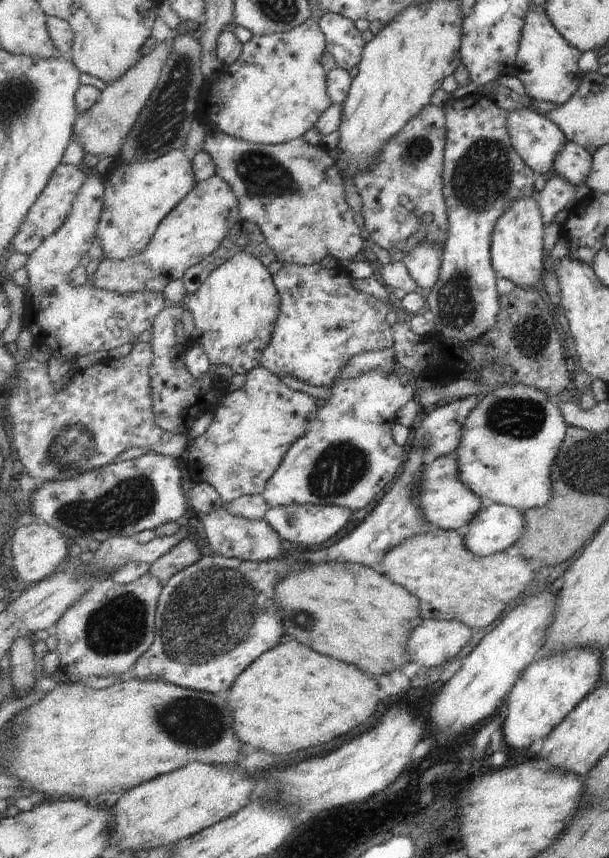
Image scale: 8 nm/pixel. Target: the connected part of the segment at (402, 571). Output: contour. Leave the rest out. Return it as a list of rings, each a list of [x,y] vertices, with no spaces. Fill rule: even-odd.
[[[434,527],[421,536],[405,540],[399,548],[393,548],[385,556],[380,571],[421,600],[425,619],[459,620],[474,632],[491,626],[499,616],[503,617],[505,608],[509,608],[507,604],[533,583],[533,570],[527,568],[525,556],[509,556],[504,552],[477,556],[469,550],[461,533]]]

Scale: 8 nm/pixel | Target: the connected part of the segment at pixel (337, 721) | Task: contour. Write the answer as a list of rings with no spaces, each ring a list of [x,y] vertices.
[[[299,640],[286,641],[264,653],[243,672],[224,695],[236,713],[236,732],[241,742],[273,754],[291,754],[309,746],[325,744],[363,724],[381,701],[381,688],[375,678],[366,678],[356,665],[325,656]]]

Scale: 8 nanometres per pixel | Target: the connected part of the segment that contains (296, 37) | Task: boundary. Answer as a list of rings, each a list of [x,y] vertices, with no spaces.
[[[317,17],[289,32],[254,35],[253,40],[244,43],[243,52],[235,64],[226,66],[217,80],[205,81],[197,104],[196,120],[200,121],[207,133],[225,132],[253,144],[277,145],[303,136],[333,106],[328,90],[328,71],[322,64],[327,46]]]

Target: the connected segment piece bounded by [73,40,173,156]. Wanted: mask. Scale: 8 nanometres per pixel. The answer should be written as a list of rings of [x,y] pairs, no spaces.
[[[164,40],[156,44],[151,54],[143,58],[129,72],[125,72],[117,82],[107,85],[101,96],[85,114],[77,116],[76,127],[73,128],[73,142],[80,144],[90,154],[95,156],[117,156],[124,147],[125,138],[133,130],[134,124],[144,111],[145,104],[152,98],[153,90],[157,88],[165,62],[173,52],[173,41]]]

